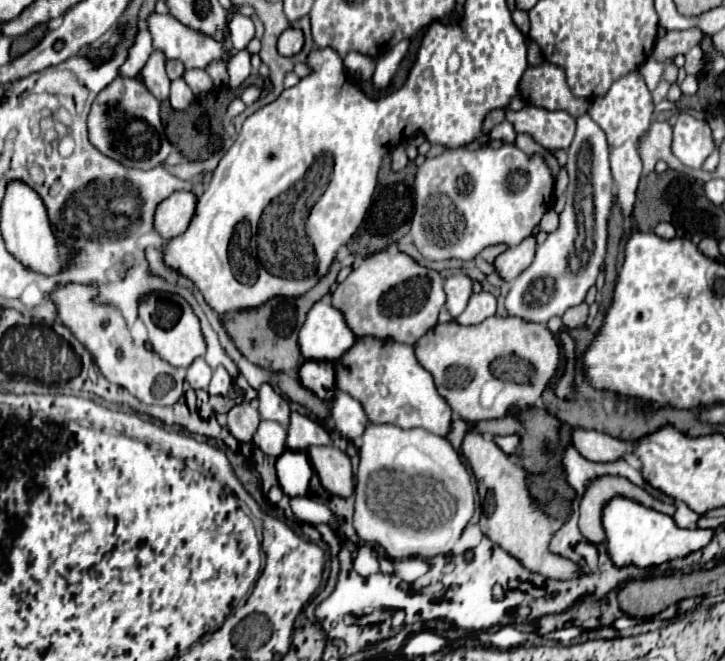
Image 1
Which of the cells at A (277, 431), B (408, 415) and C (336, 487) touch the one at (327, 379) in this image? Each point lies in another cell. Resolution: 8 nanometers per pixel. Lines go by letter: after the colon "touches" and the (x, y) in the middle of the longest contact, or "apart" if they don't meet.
A: apart
B: touches (333, 375)
C: apart

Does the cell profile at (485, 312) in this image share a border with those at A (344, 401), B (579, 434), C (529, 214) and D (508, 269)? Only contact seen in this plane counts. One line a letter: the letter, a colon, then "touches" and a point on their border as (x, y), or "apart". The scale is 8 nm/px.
A: apart
B: apart
C: apart
D: apart

